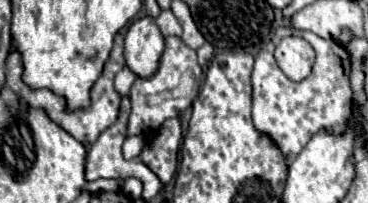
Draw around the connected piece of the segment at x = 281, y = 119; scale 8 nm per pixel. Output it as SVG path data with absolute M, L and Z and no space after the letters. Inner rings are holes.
M287 25L283 29L277 29L275 37L257 53L255 67L251 73L253 125L259 133L271 137L287 159L297 157L301 149L307 145L307 141L319 131L329 131L335 135L343 135L347 131L347 123L351 117L351 87L347 69L343 67L343 57L349 57L349 53L343 45L337 45L337 41L323 39L315 33L299 33ZM285 35L303 37L305 41L311 43L311 47L317 53L311 75L299 83L289 81L273 59L273 49Z

